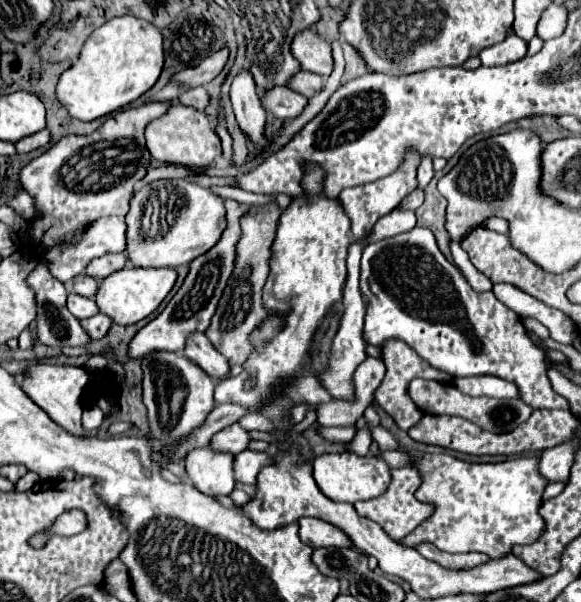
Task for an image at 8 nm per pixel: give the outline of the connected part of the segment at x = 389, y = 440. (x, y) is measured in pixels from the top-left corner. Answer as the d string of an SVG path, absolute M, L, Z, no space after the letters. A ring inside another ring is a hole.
M383 426L369 430L381 450L403 450L415 458L411 466L421 476L421 486L415 496L435 508L433 514L409 536L399 540L399 544L415 548L417 540L427 540L445 552L483 552L489 558L503 558L511 554L513 546L533 544L545 532L539 506L549 482L539 474L539 456L519 456L495 464L471 464L449 454L407 450Z

